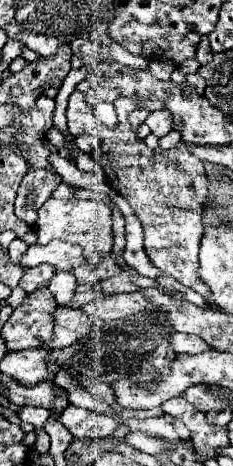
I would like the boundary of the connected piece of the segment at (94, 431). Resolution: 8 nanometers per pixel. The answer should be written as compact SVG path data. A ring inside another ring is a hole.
M73 404L61 412L59 420L75 438L107 438L117 426L115 418Z

